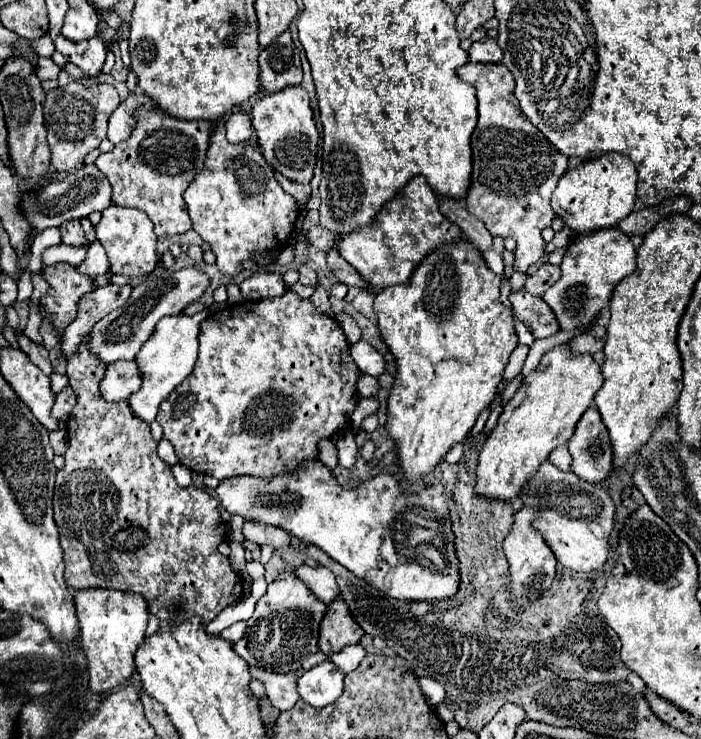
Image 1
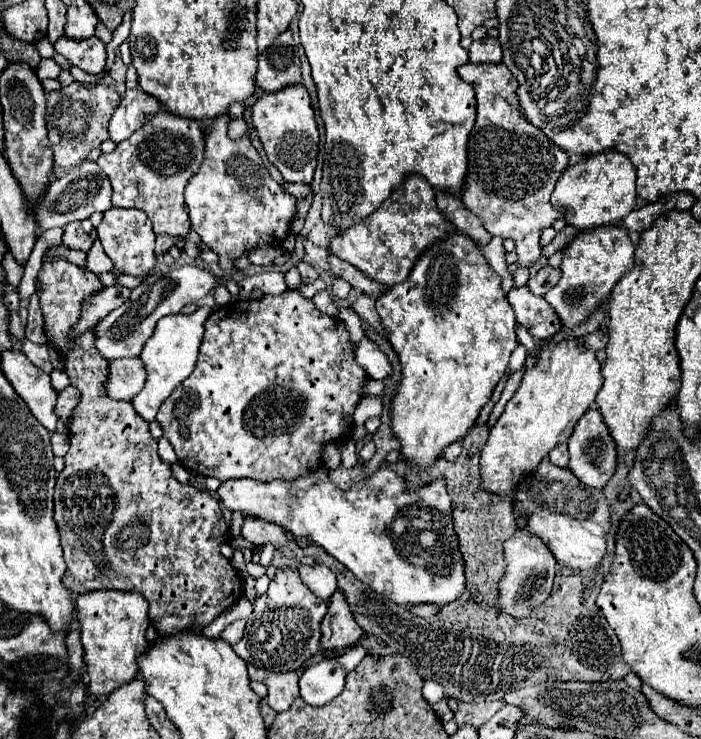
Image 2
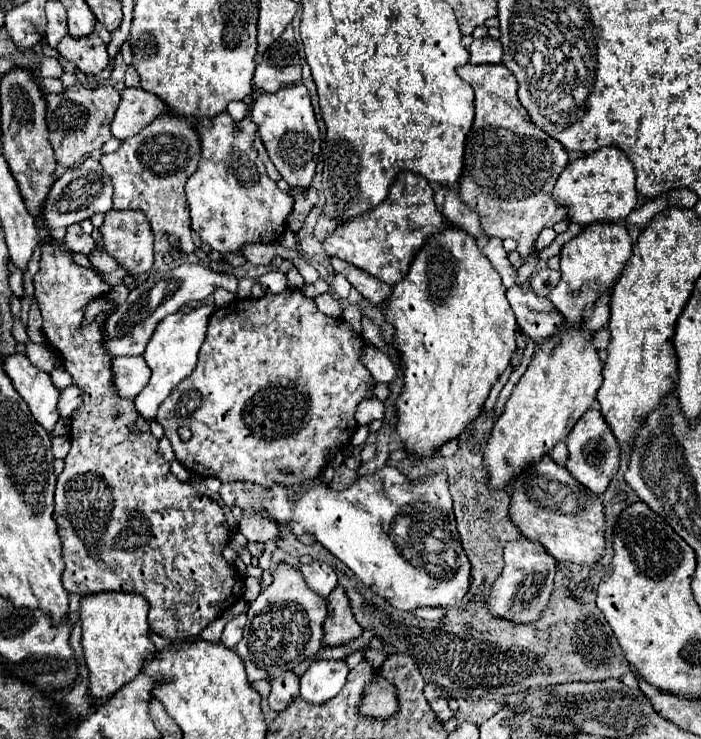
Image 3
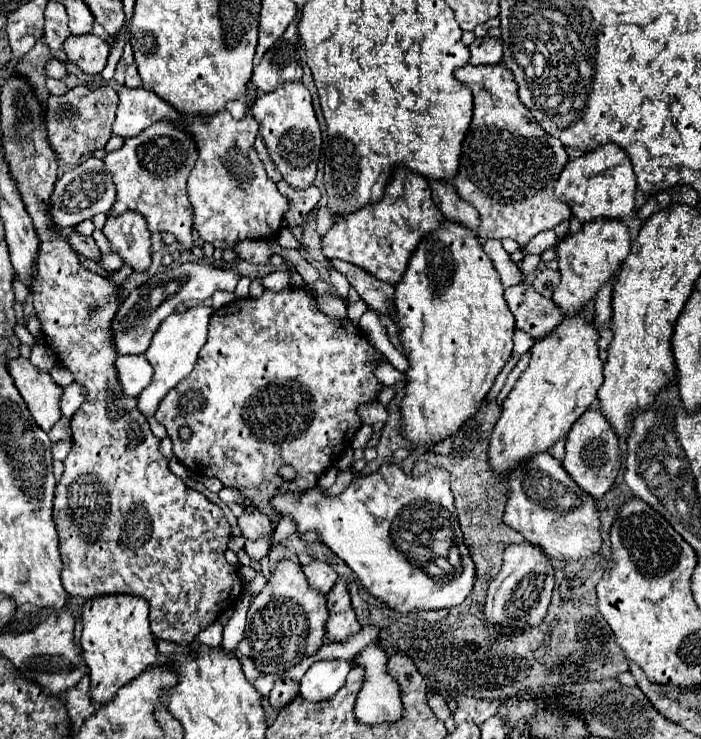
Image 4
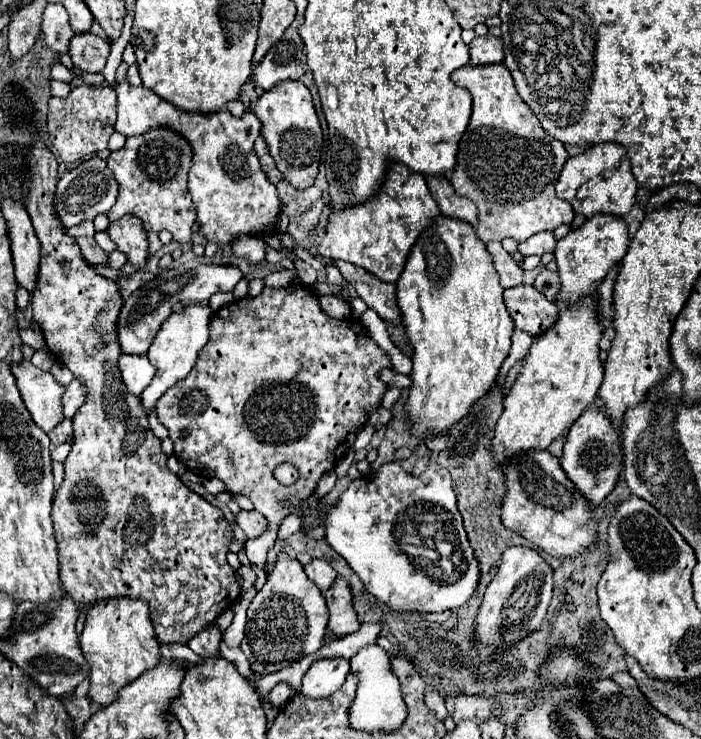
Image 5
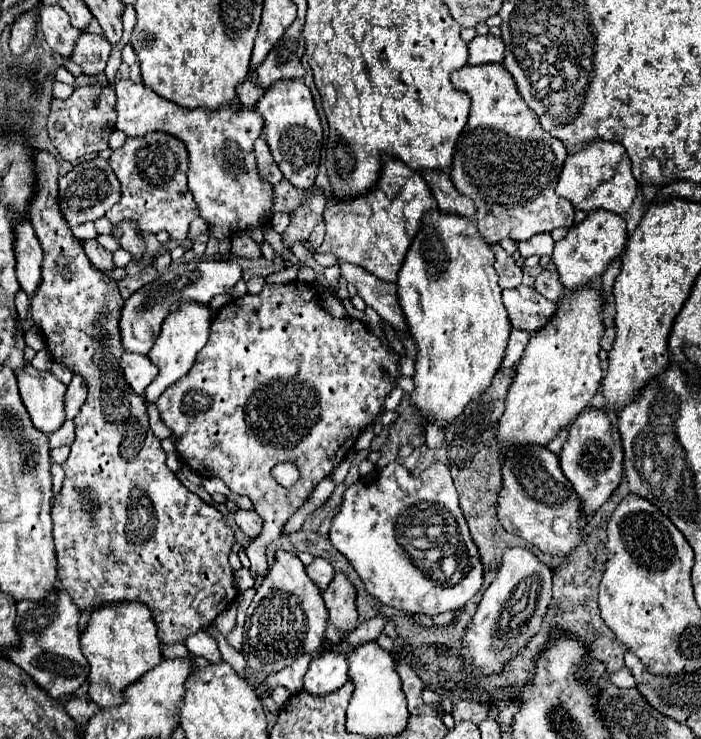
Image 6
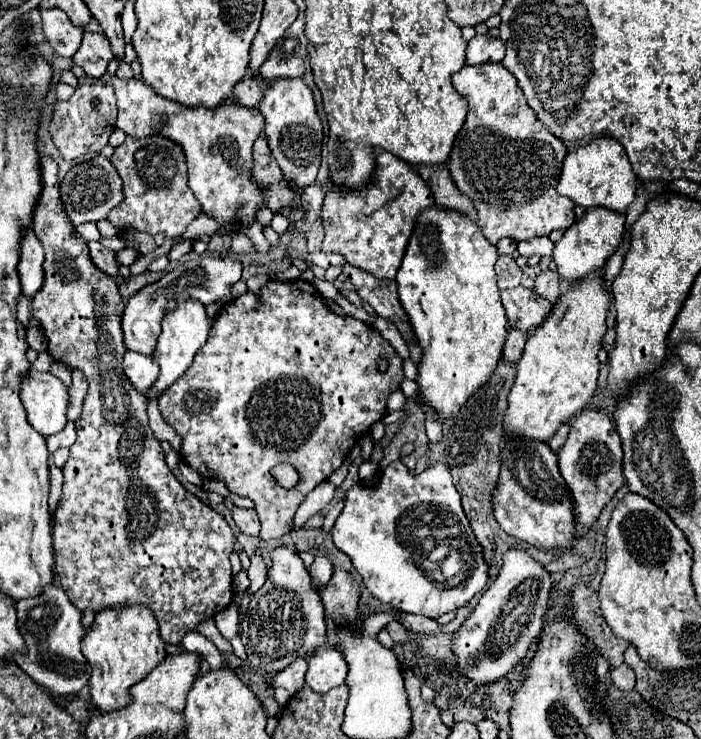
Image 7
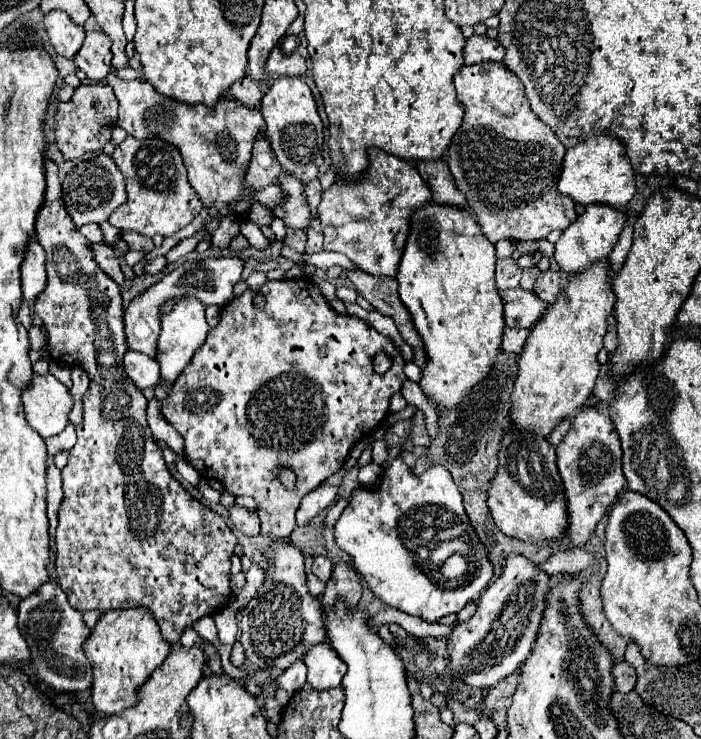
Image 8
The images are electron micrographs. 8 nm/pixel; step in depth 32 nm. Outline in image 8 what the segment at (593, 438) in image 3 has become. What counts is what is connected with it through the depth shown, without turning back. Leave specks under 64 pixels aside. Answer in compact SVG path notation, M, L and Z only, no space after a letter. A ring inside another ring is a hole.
M582 408L572 420L566 438L556 448L556 454L558 472L566 488L568 512L572 514L572 538L568 538L568 548L572 548L584 544L592 536L598 520L626 484L622 474L622 448L612 420L596 408Z

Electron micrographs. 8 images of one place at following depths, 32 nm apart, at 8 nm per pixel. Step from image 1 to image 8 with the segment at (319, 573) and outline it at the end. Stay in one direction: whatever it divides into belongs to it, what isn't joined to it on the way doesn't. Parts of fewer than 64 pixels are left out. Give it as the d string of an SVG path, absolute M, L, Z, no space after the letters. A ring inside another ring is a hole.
M314 556L312 574L318 576L322 582L328 582L330 580L330 574L332 574L332 562L326 556Z

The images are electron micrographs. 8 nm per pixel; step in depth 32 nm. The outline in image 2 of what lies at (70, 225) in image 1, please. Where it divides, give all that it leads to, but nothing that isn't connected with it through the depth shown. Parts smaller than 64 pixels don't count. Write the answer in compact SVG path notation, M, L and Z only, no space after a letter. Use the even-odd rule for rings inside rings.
M72 222L72 224L66 224L66 226L64 226L62 244L64 244L64 246L70 246L70 248L78 248L78 250L88 252L90 246L92 246L92 240L90 240L90 236L82 230L80 222Z

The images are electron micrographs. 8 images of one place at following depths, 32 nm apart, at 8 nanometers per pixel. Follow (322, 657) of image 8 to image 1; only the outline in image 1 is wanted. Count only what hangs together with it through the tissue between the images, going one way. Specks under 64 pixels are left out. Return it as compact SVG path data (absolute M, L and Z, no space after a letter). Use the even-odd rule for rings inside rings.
M324 660L298 678L298 694L310 706L324 708L340 698L342 682L344 674L334 666L334 662Z

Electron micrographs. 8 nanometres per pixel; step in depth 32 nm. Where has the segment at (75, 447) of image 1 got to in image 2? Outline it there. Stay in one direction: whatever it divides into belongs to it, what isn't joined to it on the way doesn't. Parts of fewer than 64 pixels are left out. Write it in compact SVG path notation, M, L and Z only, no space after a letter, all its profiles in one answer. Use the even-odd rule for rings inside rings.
M92 330L88 334L82 334L76 340L76 346L66 352L66 374L70 378L70 384L80 392L80 402L78 406L72 410L70 416L70 450L64 456L66 466L64 470L56 476L56 494L54 494L54 520L58 524L60 530L60 542L64 548L64 560L66 560L66 574L64 574L64 586L68 586L68 590L80 594L80 592L90 592L90 590L126 590L126 592L140 592L148 604L150 604L150 618L154 620L156 628L160 634L174 634L178 630L184 630L188 626L194 626L196 630L202 630L204 626L208 626L220 612L224 612L226 608L234 606L240 598L242 598L242 578L238 576L238 572L232 568L230 560L226 560L220 554L220 544L226 542L228 538L228 524L222 518L220 512L220 502L210 496L208 492L200 492L194 486L182 486L176 482L176 478L172 476L170 464L162 462L158 456L158 442L152 438L148 422L144 422L140 416L136 416L136 412L132 410L130 402L118 402L118 400L110 400L104 394L104 378L108 376L108 362L104 362L104 358L100 358L100 354L96 354L96 350L92 350Z

